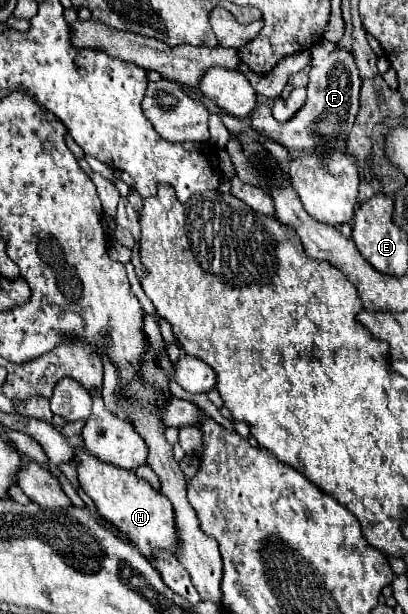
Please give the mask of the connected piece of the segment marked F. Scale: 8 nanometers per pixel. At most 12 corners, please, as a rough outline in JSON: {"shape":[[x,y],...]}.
{"shape":[[311,48],[307,100],[277,122],[257,102],[259,136],[285,148],[343,150],[359,110],[351,52]]}

